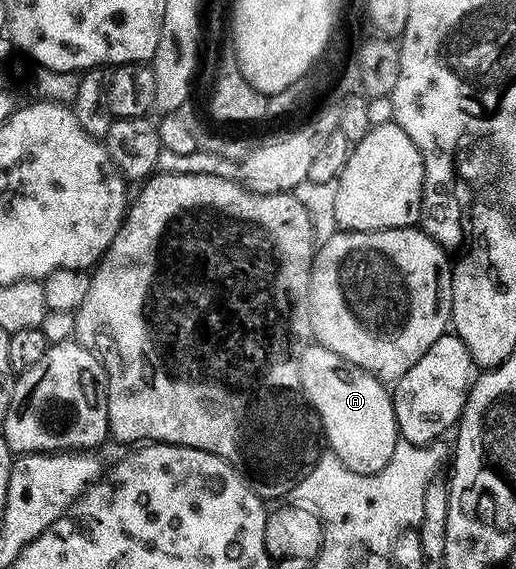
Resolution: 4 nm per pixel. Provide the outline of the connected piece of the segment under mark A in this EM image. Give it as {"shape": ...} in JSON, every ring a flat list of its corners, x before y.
{"shape":[[316,342,306,346,301,358,301,391,305,393,310,408,313,409,319,421,320,431,329,439,328,447,350,470,363,475,374,476,381,472,391,462,391,458,398,455,399,433,395,422,393,397,390,389,377,377,367,370,347,362,335,350,327,350]]}

